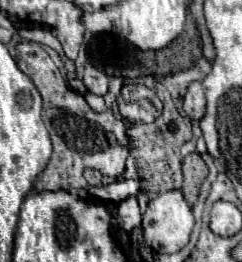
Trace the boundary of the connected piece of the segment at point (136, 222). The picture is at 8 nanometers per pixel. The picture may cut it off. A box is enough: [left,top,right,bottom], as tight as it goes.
[118,196,140,232]

